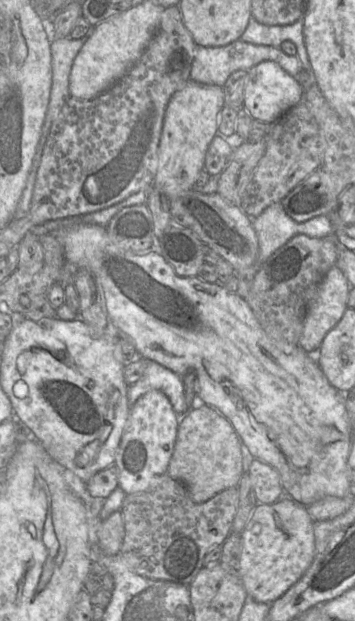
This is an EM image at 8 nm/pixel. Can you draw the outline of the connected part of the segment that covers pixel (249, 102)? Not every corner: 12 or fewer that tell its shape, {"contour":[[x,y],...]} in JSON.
{"contour":[[274,61],[248,71],[243,108],[274,124],[303,101],[297,78]]}

